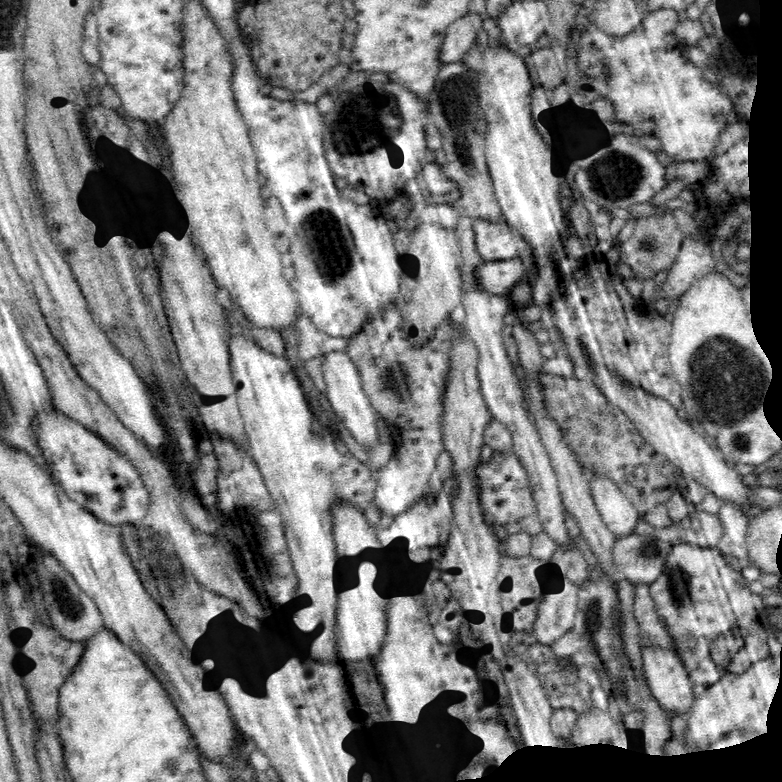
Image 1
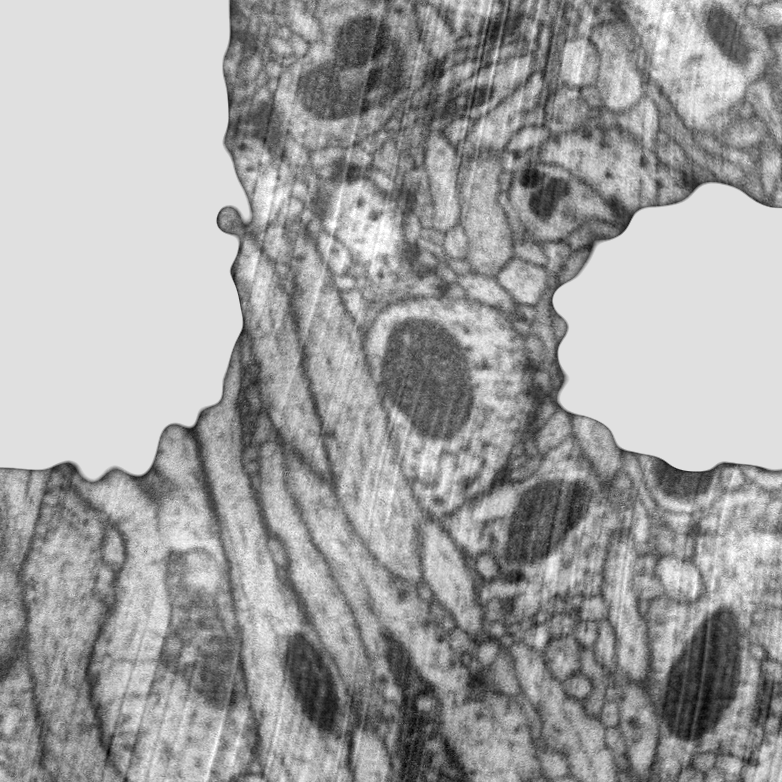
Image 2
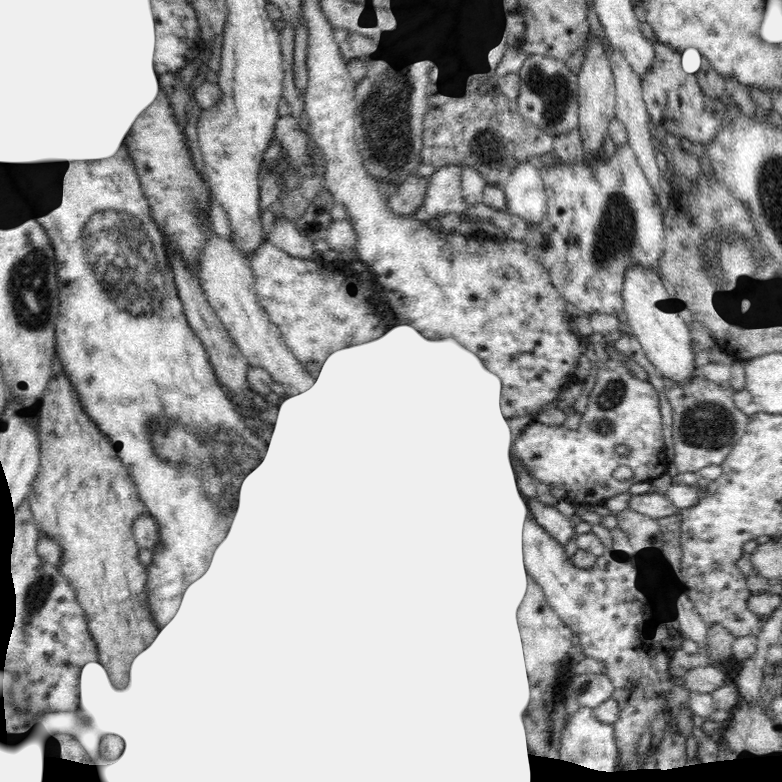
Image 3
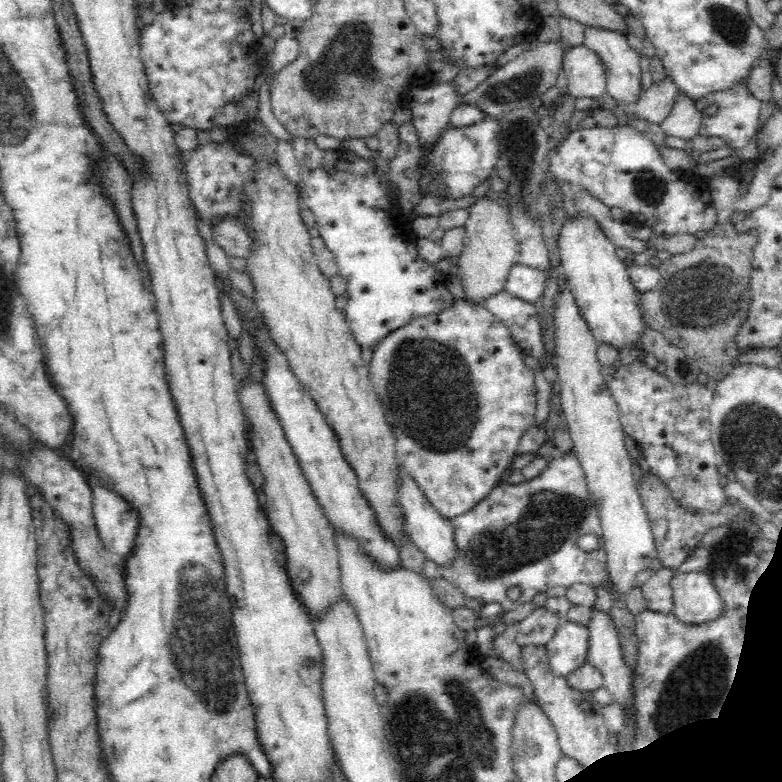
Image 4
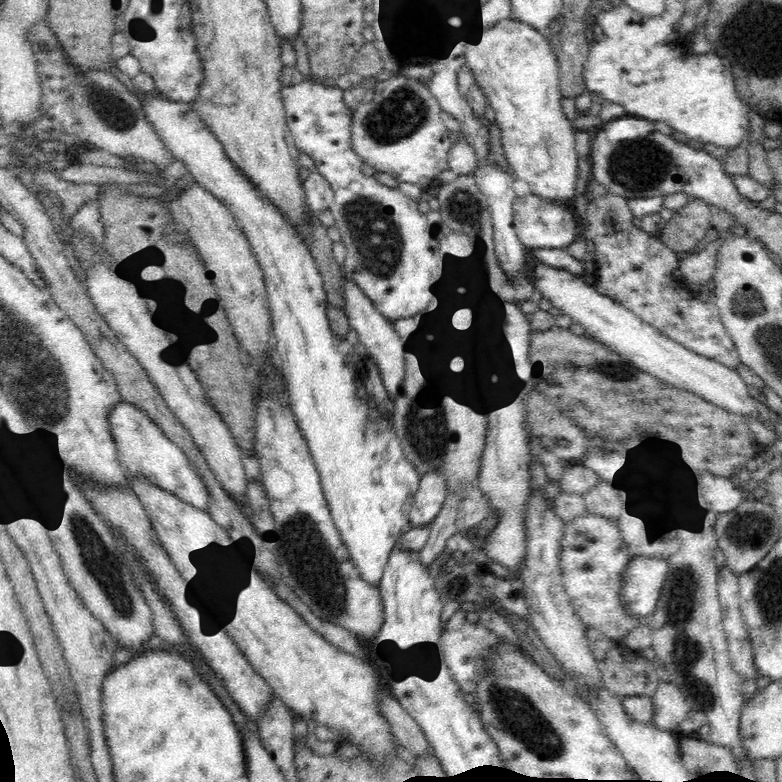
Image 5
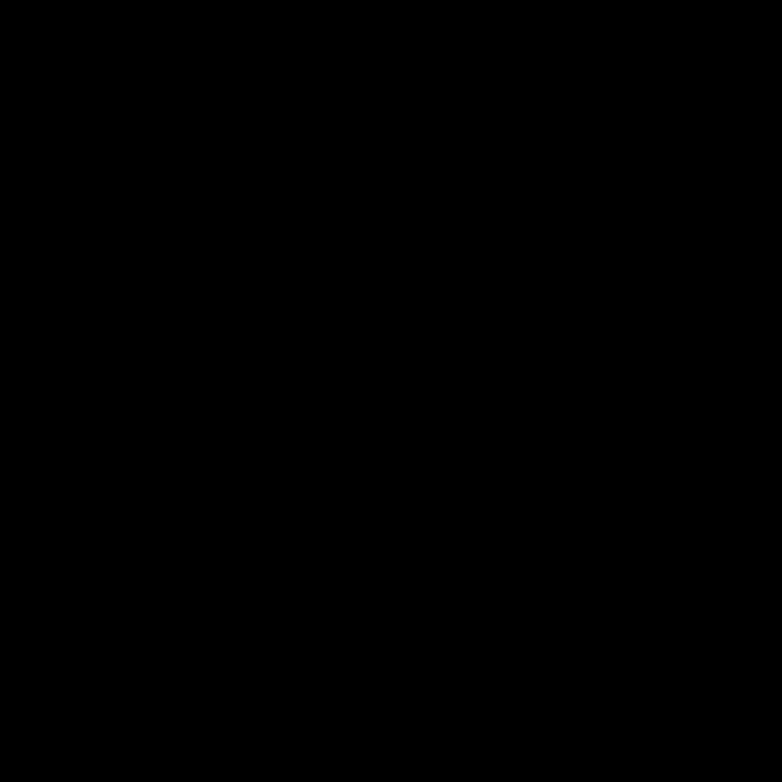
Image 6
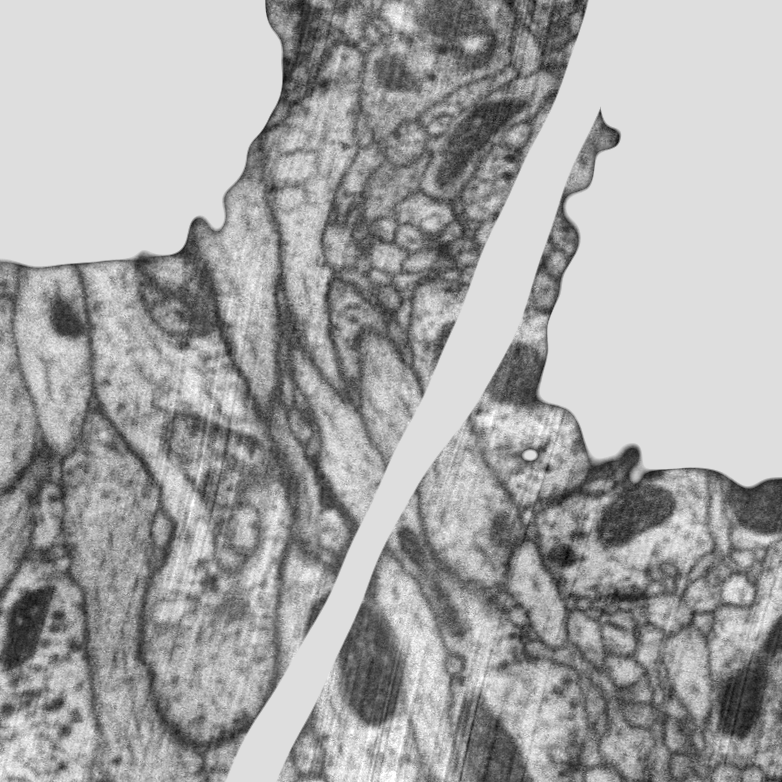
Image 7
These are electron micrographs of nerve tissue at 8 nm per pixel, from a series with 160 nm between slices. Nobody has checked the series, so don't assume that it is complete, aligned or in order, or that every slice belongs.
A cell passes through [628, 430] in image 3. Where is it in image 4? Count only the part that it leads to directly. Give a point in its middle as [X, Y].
[525, 535]

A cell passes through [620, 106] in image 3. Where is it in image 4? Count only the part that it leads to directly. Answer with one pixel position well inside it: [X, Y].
[656, 104]

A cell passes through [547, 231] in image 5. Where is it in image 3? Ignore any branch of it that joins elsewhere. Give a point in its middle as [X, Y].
[527, 195]

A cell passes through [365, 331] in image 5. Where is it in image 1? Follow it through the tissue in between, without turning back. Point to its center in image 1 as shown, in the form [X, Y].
[351, 406]

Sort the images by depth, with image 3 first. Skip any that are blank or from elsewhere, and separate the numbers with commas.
3, 7, 2, 4, 1, 5

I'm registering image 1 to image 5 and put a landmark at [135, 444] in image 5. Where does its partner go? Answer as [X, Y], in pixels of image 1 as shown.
[97, 471]

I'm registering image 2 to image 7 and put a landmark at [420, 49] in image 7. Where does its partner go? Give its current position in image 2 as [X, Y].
[345, 77]

